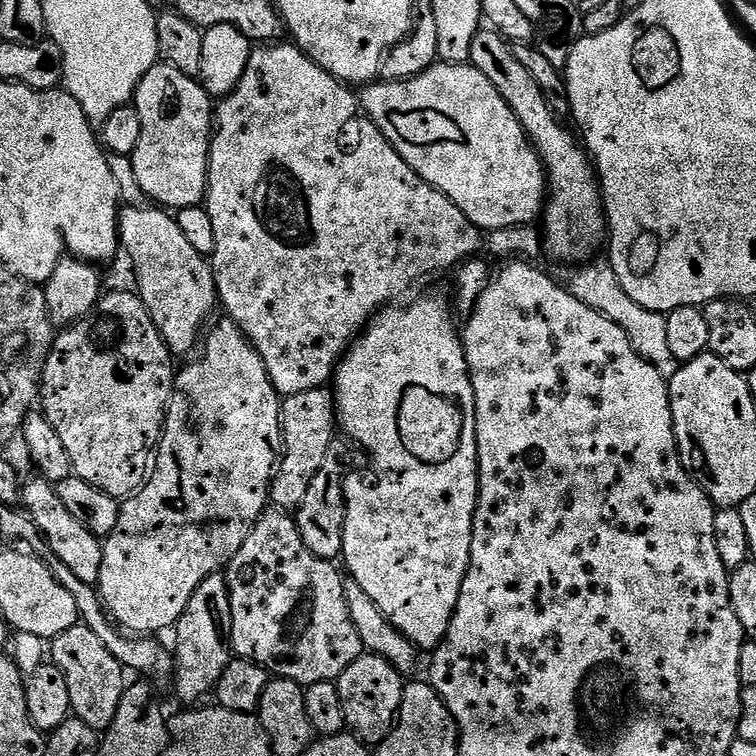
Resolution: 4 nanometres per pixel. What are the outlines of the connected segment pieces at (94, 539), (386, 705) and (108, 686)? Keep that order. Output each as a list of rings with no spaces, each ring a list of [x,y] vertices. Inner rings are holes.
[[[35,478],[23,485],[22,488],[22,508],[27,515],[32,517],[40,535],[50,546],[50,550],[58,558],[58,562],[63,562],[70,569],[75,577],[82,582],[93,586],[99,585],[100,571],[102,570],[102,550],[104,549],[101,537],[96,536],[66,506],[62,506],[62,498],[58,498],[55,487],[43,478]]]
[[[365,654],[356,659],[338,681],[344,723],[351,735],[369,746],[378,745],[387,738],[400,715],[405,683],[405,677],[380,656]]]
[[[77,622],[70,630],[62,630],[62,634],[50,641],[50,660],[62,670],[62,674],[66,674],[74,716],[97,730],[111,728],[126,687],[126,669],[114,654],[110,654],[101,639],[84,623]]]

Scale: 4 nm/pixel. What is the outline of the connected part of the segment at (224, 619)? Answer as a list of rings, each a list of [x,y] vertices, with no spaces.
[[[223,571],[210,574],[190,598],[180,621],[174,625],[176,650],[174,648],[174,681],[176,696],[184,706],[196,706],[204,695],[215,693],[216,683],[222,678],[226,666],[234,658],[231,646],[232,611],[228,578]]]

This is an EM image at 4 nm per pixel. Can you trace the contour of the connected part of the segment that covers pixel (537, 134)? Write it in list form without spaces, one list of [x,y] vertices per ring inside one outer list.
[[[481,30],[472,39],[471,64],[502,94],[504,101],[514,110],[518,122],[532,141],[536,153],[546,169],[546,203],[542,209],[542,248],[552,260],[560,264],[583,266],[597,259],[596,251],[606,244],[606,217],[602,189],[595,167],[577,133],[571,127],[563,128],[557,113],[546,102],[538,82],[514,58],[509,41],[491,30]]]

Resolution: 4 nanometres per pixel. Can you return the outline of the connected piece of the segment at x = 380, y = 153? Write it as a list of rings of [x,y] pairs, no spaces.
[[[279,44],[257,47],[250,62],[246,62],[242,82],[238,82],[236,89],[215,105],[214,131],[208,155],[206,207],[210,222],[214,222],[214,254],[210,263],[219,307],[225,308],[227,319],[242,329],[252,349],[262,358],[274,390],[285,397],[325,387],[333,379],[336,365],[348,351],[348,345],[377,312],[399,301],[396,299],[406,295],[419,280],[435,272],[444,272],[447,268],[455,269],[461,262],[475,257],[479,253],[476,251],[482,248],[482,232],[469,222],[458,206],[454,206],[454,202],[450,202],[448,196],[442,195],[437,188],[431,188],[413,168],[406,166],[378,126],[364,115],[357,93],[349,85],[340,83],[319,68],[295,44]]]

